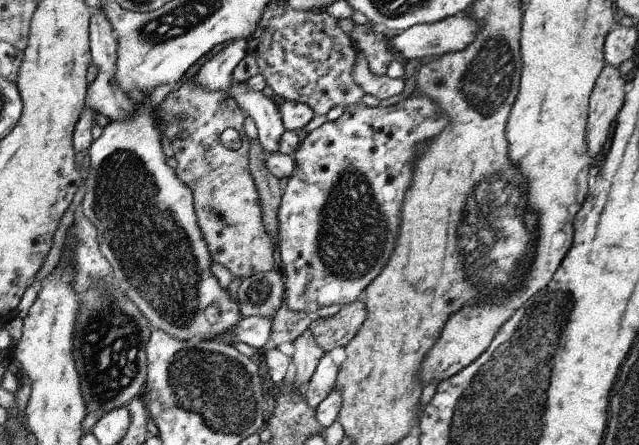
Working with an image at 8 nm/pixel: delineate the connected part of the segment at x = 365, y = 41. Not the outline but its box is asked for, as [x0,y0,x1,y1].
[349,22,398,75]

